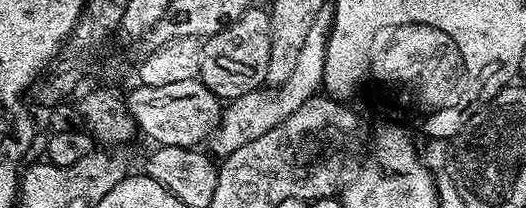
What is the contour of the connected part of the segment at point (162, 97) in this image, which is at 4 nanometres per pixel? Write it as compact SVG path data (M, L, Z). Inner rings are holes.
M200 79L188 80L187 82L171 82L171 86L155 86L147 88L137 86L133 93L128 93L127 103L129 113L133 115L133 123L138 129L141 128L154 140L153 144L163 147L185 147L196 149L200 142L208 141L212 131L221 123L223 111L222 101L210 90L207 85L201 83Z

